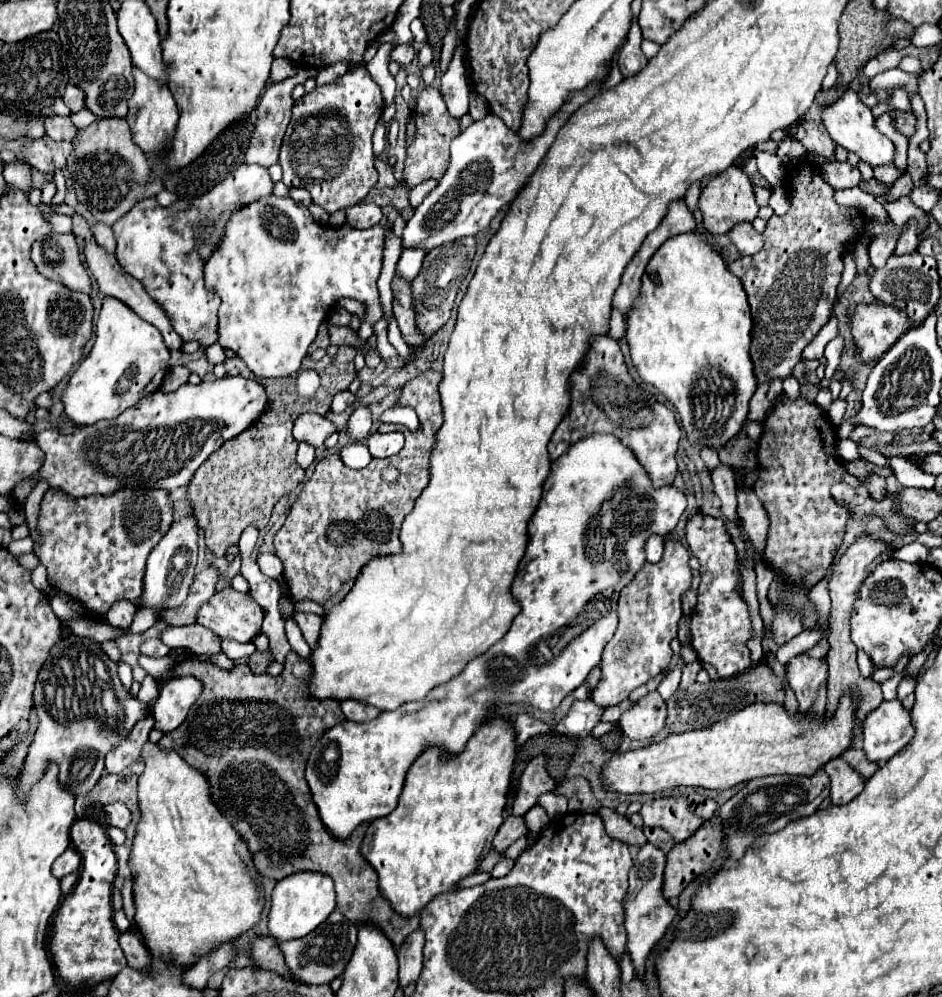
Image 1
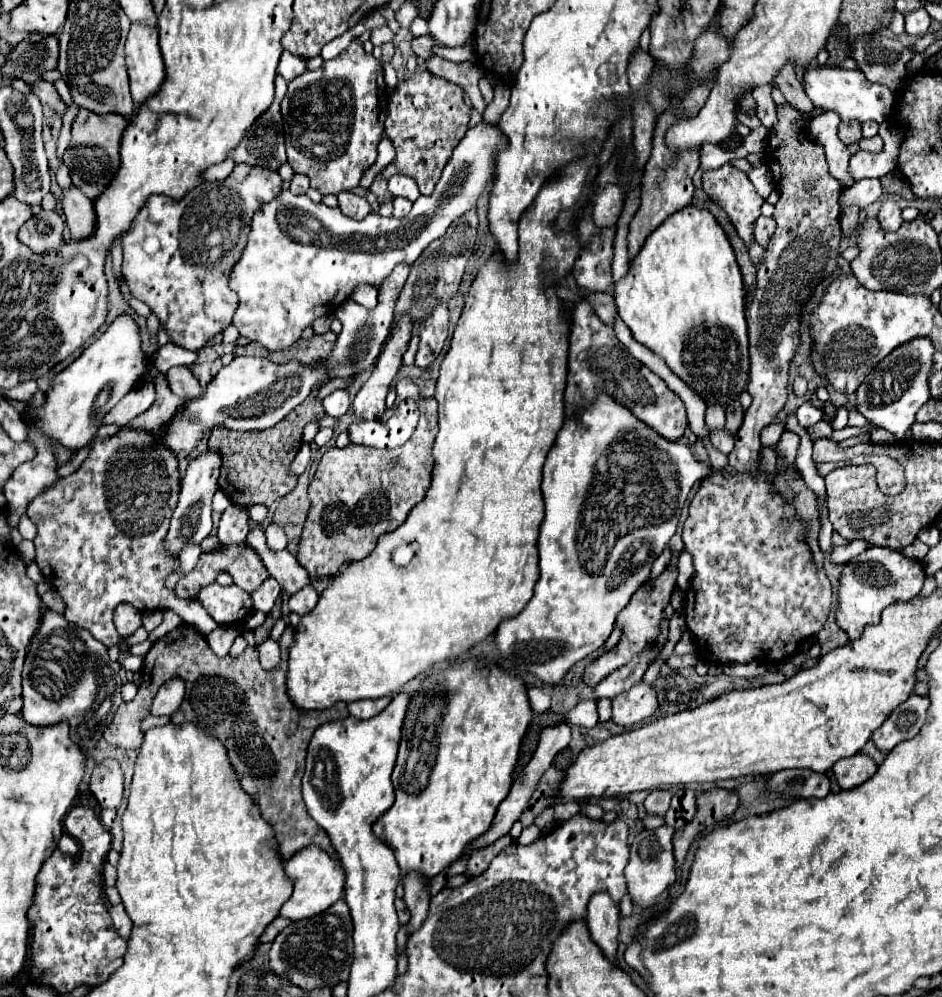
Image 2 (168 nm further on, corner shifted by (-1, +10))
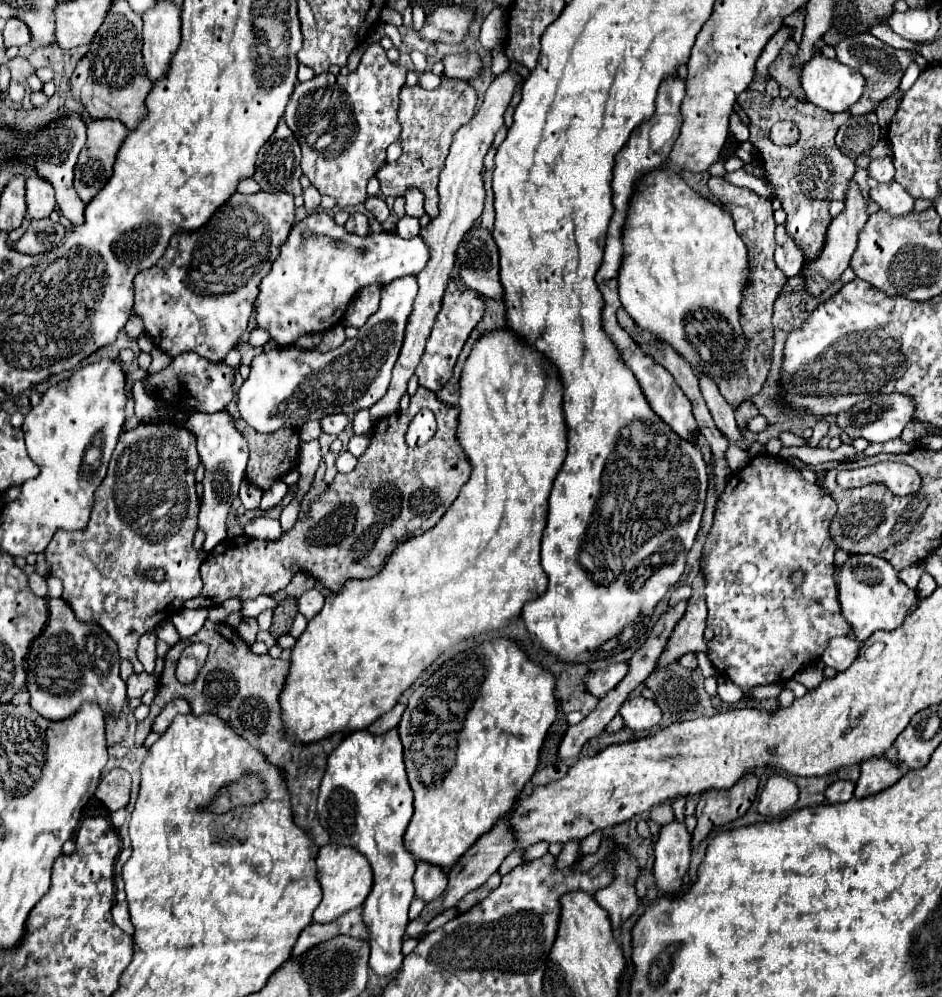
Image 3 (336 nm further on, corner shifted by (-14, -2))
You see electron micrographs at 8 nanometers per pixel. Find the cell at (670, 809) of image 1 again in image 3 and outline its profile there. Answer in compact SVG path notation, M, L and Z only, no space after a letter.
M663 802L663 804L653 806L653 808L649 810L649 820L657 822L657 824L667 824L667 822L671 822L673 818L675 818L675 814L673 814L673 810L671 810L671 802Z

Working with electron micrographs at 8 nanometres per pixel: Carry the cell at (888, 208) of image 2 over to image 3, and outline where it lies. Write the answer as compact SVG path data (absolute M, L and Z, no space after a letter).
M897 182L877 184L869 190L869 196L879 204L879 208L887 210L891 216L903 216L913 210L913 198Z

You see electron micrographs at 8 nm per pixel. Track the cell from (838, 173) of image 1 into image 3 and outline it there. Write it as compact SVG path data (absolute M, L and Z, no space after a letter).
M891 156L871 160L871 164L869 164L867 170L869 170L869 176L875 178L877 182L891 182L893 176L895 176L895 166L893 166Z

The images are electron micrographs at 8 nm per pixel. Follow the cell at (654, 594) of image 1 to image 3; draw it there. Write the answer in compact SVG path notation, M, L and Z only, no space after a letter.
M617 662L617 664L611 664L611 666L603 668L603 670L589 672L583 678L583 686L595 698L603 698L609 690L613 690L623 680L625 674L627 674L627 664L625 662Z

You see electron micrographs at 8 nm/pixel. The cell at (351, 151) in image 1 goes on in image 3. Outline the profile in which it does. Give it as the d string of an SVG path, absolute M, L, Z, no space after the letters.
M371 44L365 50L361 64L355 72L347 76L323 72L309 82L295 84L291 102L287 104L283 118L301 146L303 174L321 194L333 196L341 208L355 206L367 200L367 180L385 164L387 146L399 140L401 126L397 110L399 110L399 90L405 84L405 74L407 70L401 64L393 64L379 44Z

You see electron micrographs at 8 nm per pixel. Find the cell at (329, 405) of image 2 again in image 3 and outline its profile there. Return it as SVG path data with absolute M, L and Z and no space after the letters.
M331 414L327 418L321 418L321 430L333 436L341 434L347 428L347 424L349 424L349 418L345 414Z

